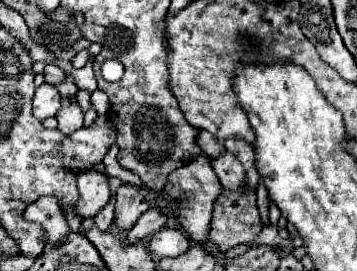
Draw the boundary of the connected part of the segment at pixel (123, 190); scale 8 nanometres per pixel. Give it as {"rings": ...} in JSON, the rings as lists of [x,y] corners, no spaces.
{"rings":[[[120,185],[120,189],[114,195],[114,223],[120,231],[128,231],[134,227],[138,217],[148,211],[148,199],[142,189],[132,185]]]}

